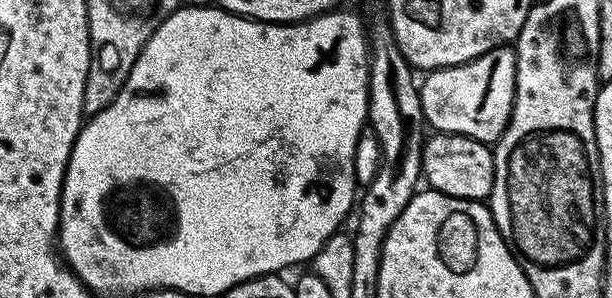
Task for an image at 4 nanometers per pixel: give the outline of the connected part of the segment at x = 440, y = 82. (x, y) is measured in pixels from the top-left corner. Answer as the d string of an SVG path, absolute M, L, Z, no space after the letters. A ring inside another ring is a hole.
M511 44L499 45L491 53L483 53L451 69L434 69L422 81L425 122L438 133L464 133L470 139L495 143L504 134L504 126L512 118L512 94L514 92L514 49Z

